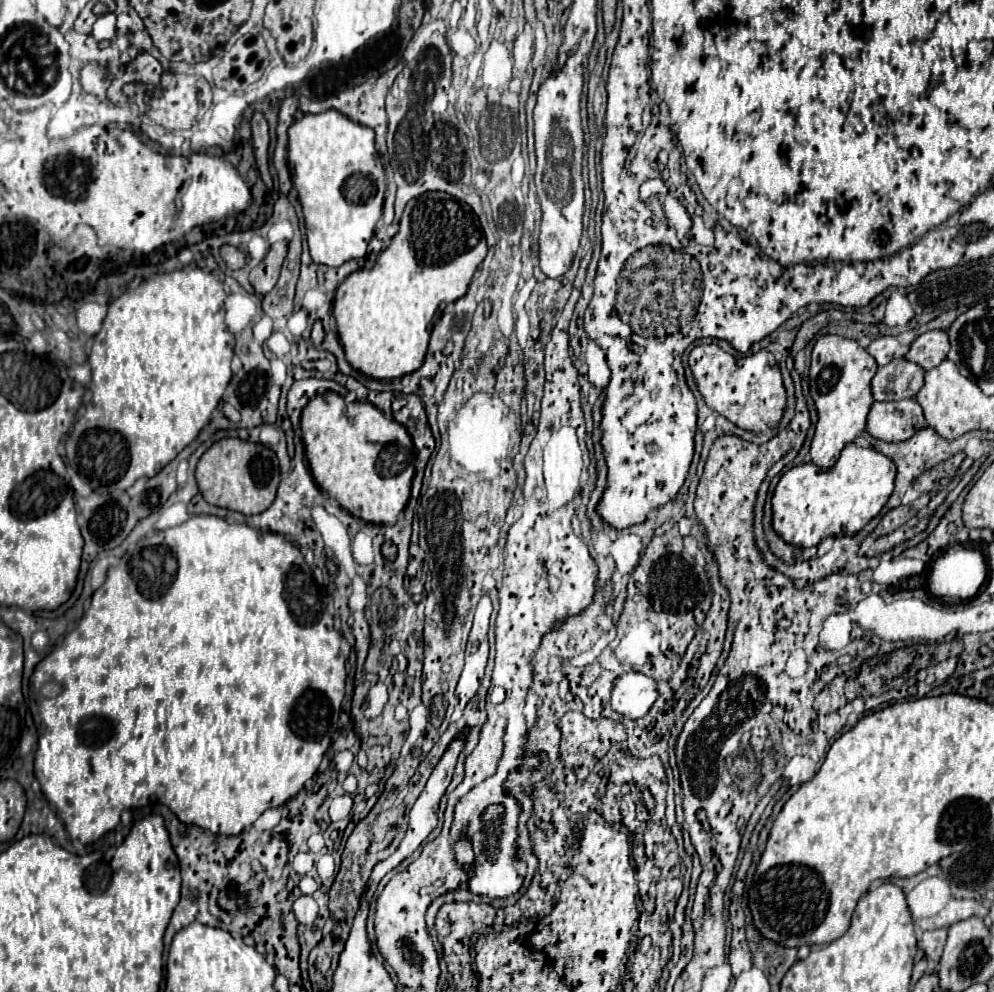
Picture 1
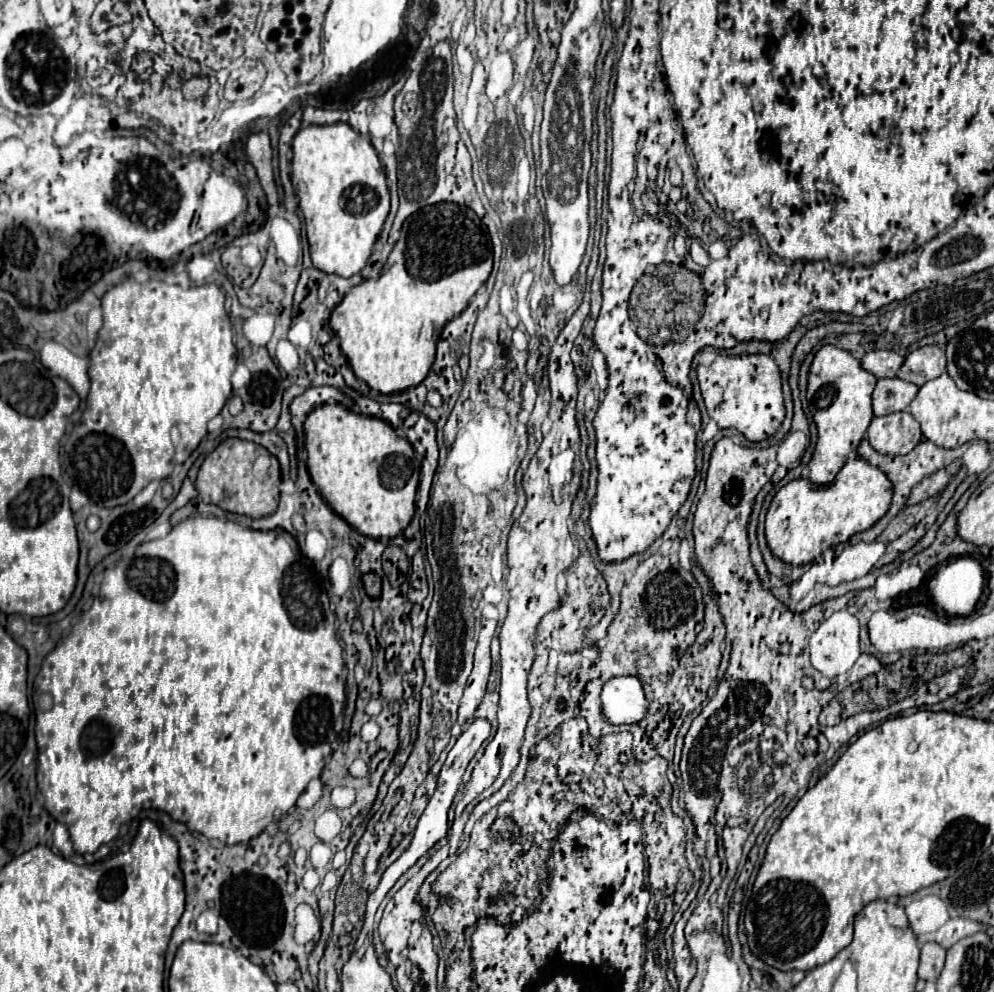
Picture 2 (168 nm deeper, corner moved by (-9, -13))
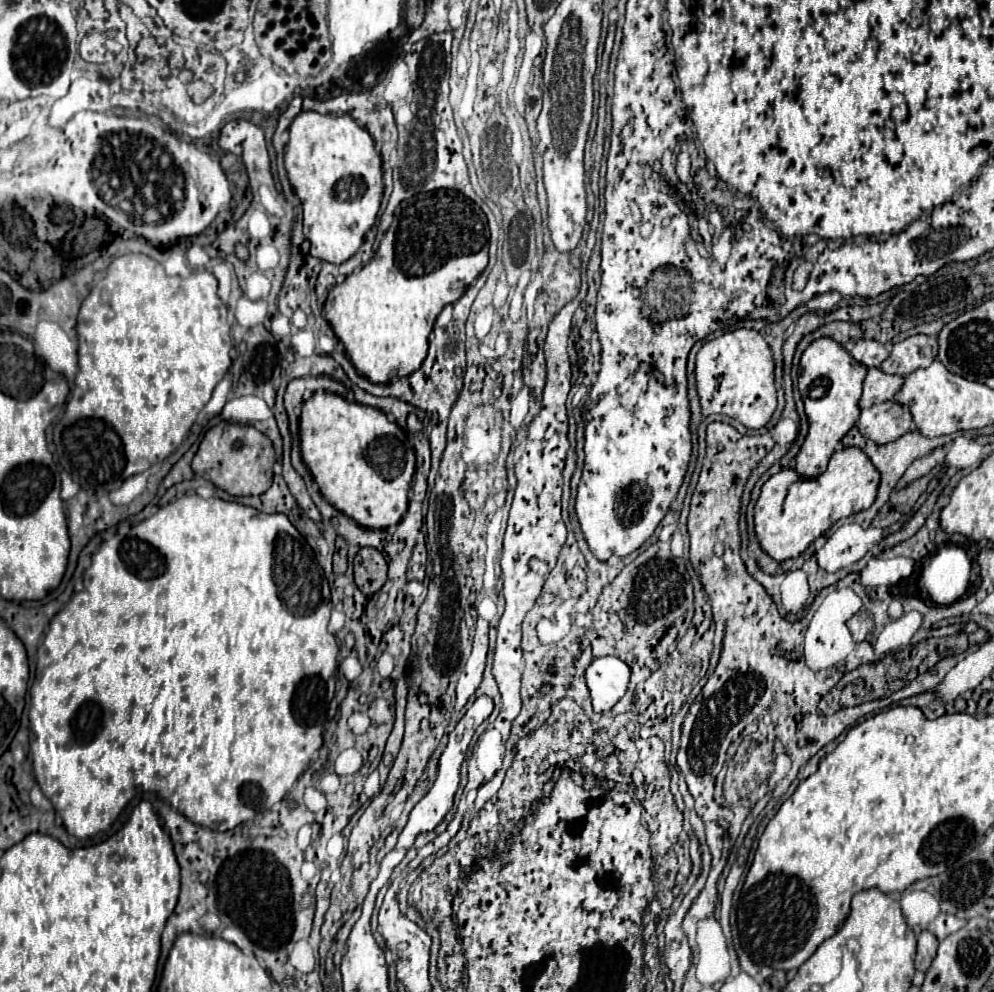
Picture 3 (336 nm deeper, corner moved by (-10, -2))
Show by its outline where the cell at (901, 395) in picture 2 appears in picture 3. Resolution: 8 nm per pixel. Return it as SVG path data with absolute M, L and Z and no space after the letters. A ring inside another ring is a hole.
M878 367L868 369L868 375L864 379L864 391L860 397L860 407L872 407L876 403L890 401L894 393L902 387L904 377L882 373Z

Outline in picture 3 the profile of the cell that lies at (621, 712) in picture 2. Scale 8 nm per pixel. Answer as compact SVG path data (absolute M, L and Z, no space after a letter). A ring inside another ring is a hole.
M596 657L586 669L586 685L596 713L610 711L628 689L630 667L618 657Z

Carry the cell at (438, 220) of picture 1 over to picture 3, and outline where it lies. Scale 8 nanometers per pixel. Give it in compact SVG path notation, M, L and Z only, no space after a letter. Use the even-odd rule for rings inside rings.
M434 189L404 199L394 211L394 221L384 233L384 239L374 253L376 257L364 265L362 271L348 275L340 285L332 287L324 303L324 317L362 377L372 383L388 383L394 375L404 377L420 369L428 353L428 335L438 313L444 305L462 297L466 287L488 265L490 231L484 221L484 211L464 193L454 189Z

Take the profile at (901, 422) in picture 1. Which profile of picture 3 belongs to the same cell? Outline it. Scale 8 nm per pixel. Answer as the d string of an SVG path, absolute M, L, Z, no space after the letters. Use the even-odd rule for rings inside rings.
M886 401L860 411L858 431L874 443L890 443L912 429L910 409L896 401Z

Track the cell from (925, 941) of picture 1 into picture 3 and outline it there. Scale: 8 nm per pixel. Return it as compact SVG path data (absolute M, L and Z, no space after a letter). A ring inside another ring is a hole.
M922 931L918 935L918 951L916 951L914 967L920 971L926 971L934 959L936 949L938 949L938 939L930 931Z

